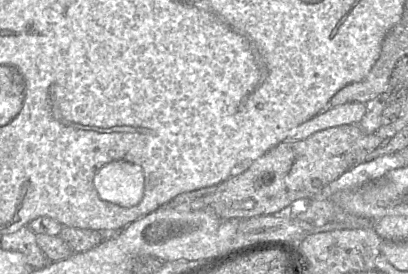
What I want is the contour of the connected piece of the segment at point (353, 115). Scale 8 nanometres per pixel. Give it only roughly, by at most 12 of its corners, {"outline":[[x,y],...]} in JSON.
{"outline":[[361,102],[326,109],[292,130],[286,141],[303,140],[336,126],[359,125]]}

